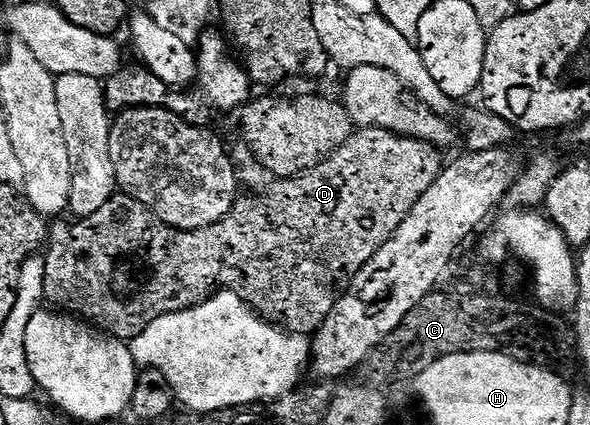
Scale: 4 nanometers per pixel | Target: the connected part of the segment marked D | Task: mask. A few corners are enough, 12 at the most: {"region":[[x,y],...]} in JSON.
{"region":[[360,127],[196,231],[115,193],[44,300],[130,341],[218,285],[310,336],[445,166]]}

